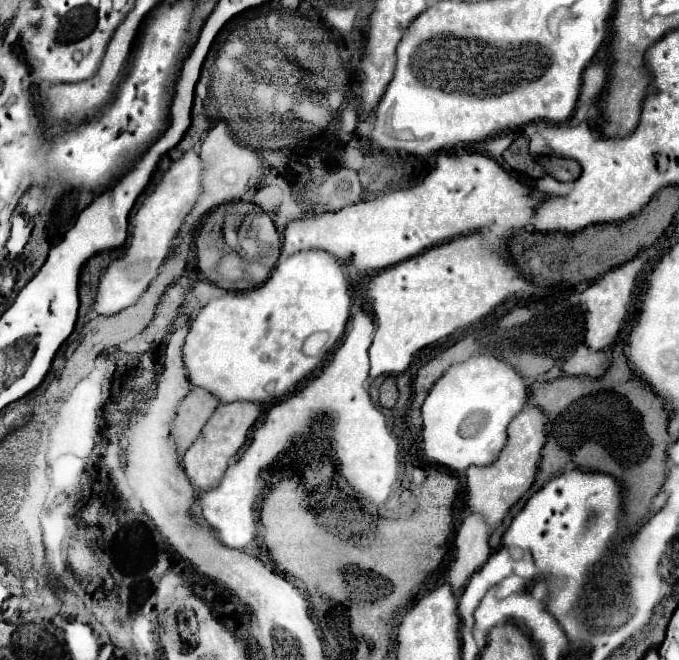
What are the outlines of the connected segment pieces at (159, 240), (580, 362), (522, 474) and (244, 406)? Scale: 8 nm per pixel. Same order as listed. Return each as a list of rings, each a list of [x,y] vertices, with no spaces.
[[[187,151],[179,161],[175,161],[163,177],[155,183],[153,191],[145,197],[139,211],[135,213],[135,225],[131,233],[131,243],[127,245],[125,253],[111,261],[109,267],[99,277],[97,295],[85,319],[93,319],[97,315],[115,315],[131,305],[145,293],[151,281],[159,275],[159,267],[171,253],[171,243],[177,237],[183,219],[187,217],[189,209],[197,201],[201,193],[201,159],[195,151]]]
[[[579,345],[577,351],[561,365],[561,373],[597,379],[605,373],[607,365],[609,365],[609,357],[605,351],[589,351],[585,345]]]
[[[525,405],[521,413],[509,423],[507,435],[507,443],[495,463],[489,467],[469,467],[465,473],[467,507],[471,513],[479,513],[491,529],[503,521],[505,513],[525,495],[525,491],[535,481],[537,463],[545,445],[545,415],[541,415],[537,407]]]
[[[223,403],[215,409],[211,419],[205,423],[201,435],[195,439],[195,443],[183,455],[183,471],[189,477],[189,481],[197,493],[213,489],[221,483],[223,473],[229,467],[229,461],[245,445],[247,435],[251,431],[253,423],[257,421],[259,413],[261,413],[259,403]]]

